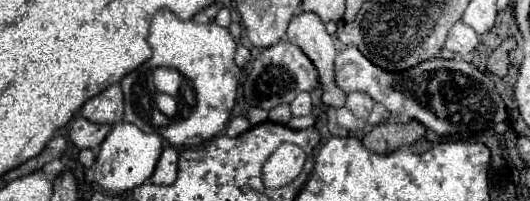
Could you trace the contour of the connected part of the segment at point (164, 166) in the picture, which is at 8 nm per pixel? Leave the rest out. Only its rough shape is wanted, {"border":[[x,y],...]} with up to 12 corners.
{"border":[[165,148],[155,166],[153,184],[173,184],[177,152]]}

